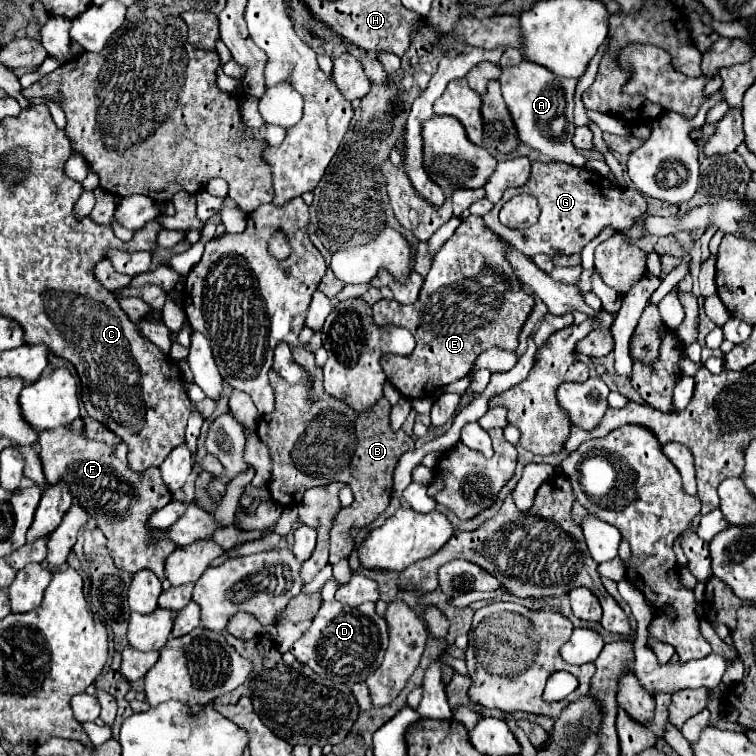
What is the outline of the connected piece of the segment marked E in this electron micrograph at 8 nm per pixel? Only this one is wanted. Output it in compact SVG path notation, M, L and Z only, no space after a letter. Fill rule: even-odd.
M467 216L435 254L415 308L397 300L379 300L373 304L375 324L407 328L417 342L411 356L383 356L381 360L387 380L403 396L413 400L431 398L435 388L465 378L481 352L493 346L501 350L515 350L519 346L519 332L535 300L523 292L505 256L507 242L495 236L479 216Z

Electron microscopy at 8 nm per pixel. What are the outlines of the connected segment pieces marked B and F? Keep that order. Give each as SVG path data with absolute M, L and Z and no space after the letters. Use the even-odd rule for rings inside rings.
M301 348L295 350L295 362L313 376L313 396L317 400L313 408L319 412L311 412L311 406L303 402L303 384L288 384L274 369L269 370L269 382L275 392L275 410L261 416L257 424L257 436L269 448L273 458L273 474L267 488L275 502L289 508L297 506L299 500L303 500L305 490L315 486L343 482L353 490L353 504L339 512L331 529L329 564L337 564L341 558L349 558L353 550L349 530L361 528L361 524L371 524L387 508L393 492L393 470L399 458L413 450L415 444L403 430L391 430L391 404L385 398L381 398L369 412L357 414L345 402L325 394L321 368L307 358L303 362Z
M67 428L39 434L43 474L49 484L67 484L73 502L81 504L95 520L97 528L107 538L107 550L119 570L135 574L139 570L151 570L165 580L165 558L175 550L175 544L161 540L149 544L149 528L145 526L149 514L169 504L169 488L161 480L159 468L147 472L133 472L127 464L127 446L123 442L107 446L83 436L71 434Z

